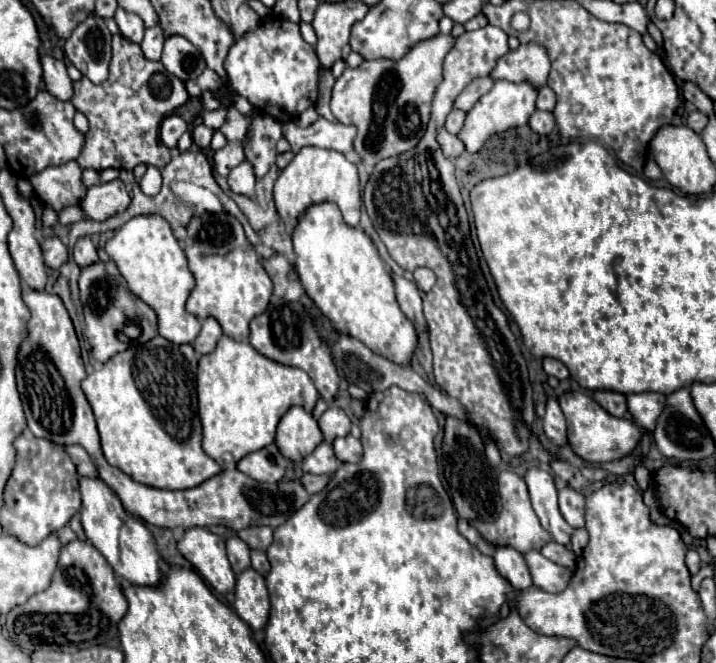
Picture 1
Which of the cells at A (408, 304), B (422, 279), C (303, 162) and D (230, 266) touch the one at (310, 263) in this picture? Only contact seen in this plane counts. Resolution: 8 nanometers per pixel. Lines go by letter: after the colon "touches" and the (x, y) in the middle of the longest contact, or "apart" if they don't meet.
A: touches (398, 303)
B: apart
C: touches (323, 202)
D: apart

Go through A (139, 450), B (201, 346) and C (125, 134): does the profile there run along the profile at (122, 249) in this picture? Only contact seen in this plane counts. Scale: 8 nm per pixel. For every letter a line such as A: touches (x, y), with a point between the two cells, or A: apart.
A: touches (173, 342)
B: touches (199, 332)
C: apart

